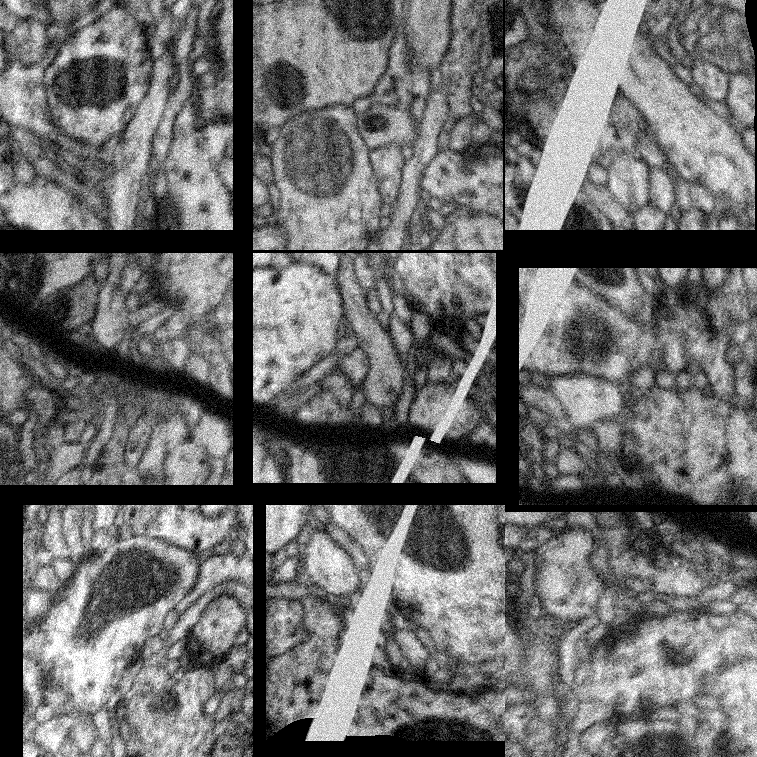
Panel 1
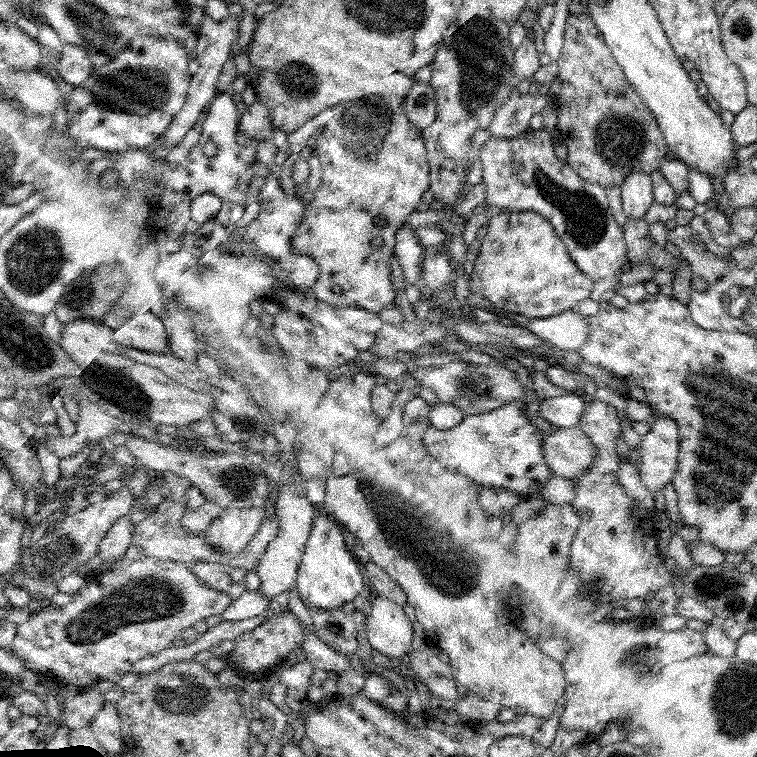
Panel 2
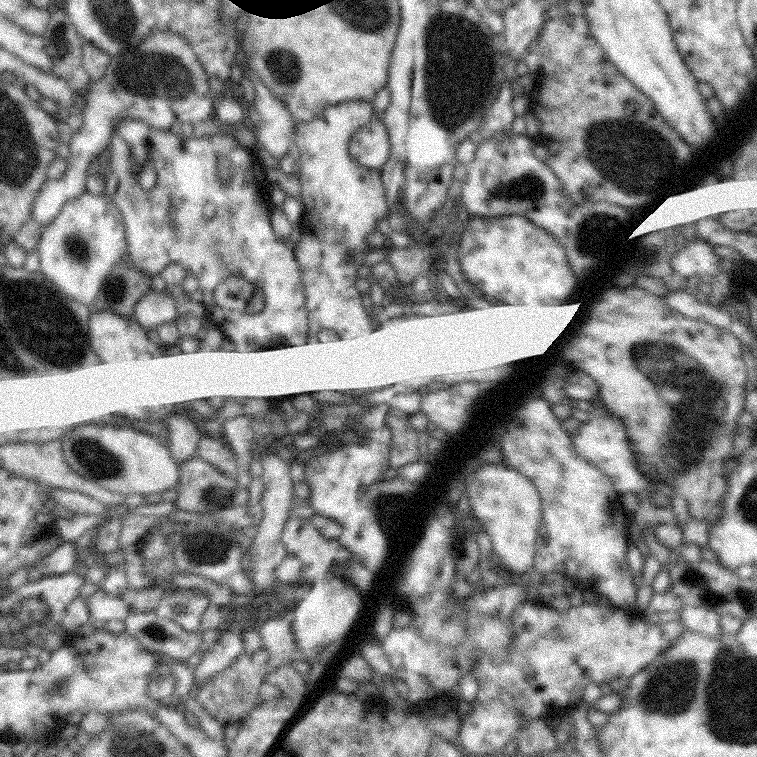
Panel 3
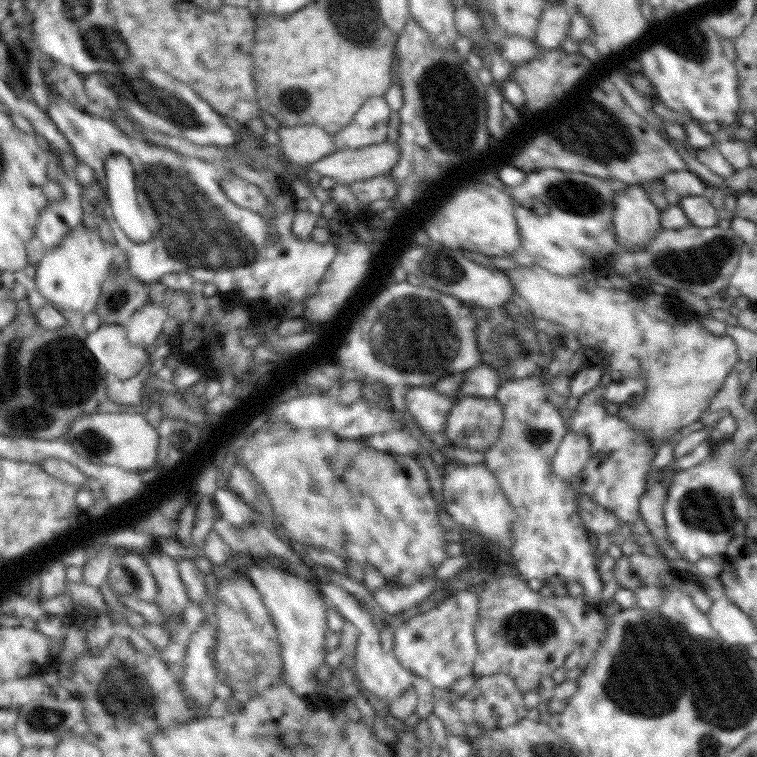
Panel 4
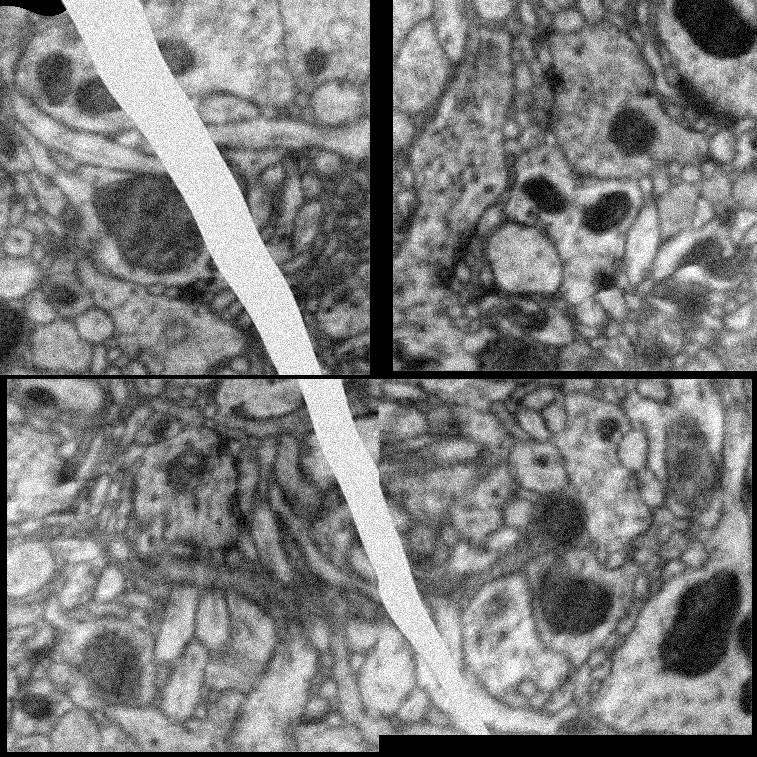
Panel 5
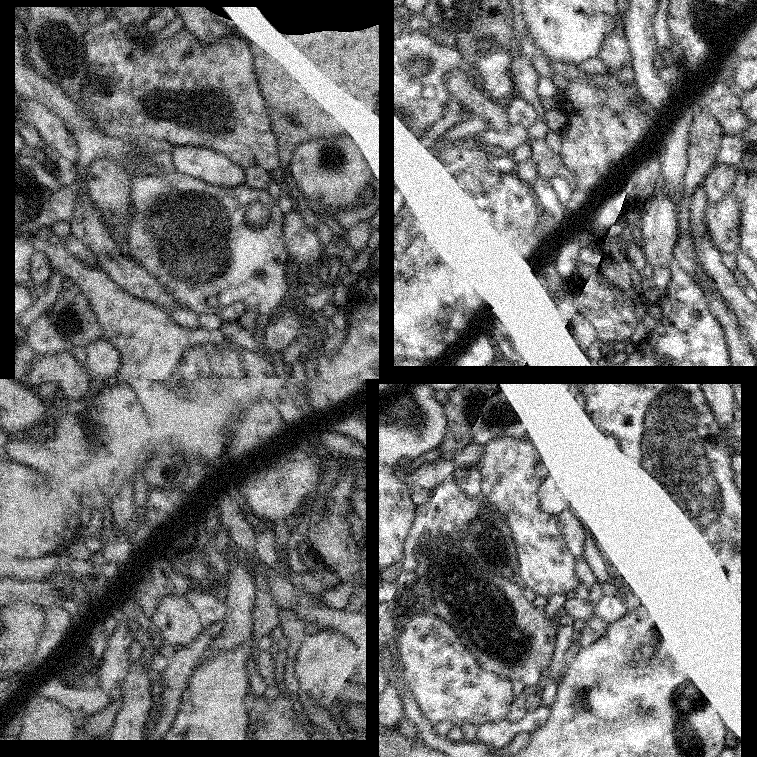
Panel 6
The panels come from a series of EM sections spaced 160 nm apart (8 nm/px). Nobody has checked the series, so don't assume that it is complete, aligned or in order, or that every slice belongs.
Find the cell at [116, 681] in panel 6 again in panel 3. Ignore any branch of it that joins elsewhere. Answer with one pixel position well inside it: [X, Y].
[187, 605]

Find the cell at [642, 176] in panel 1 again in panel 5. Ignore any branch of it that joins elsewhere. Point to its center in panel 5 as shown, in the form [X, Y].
[643, 240]

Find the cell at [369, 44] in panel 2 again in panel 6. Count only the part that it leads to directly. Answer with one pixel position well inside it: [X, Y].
[330, 55]

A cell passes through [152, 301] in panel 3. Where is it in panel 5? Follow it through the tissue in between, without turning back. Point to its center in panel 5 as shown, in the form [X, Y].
[96, 326]

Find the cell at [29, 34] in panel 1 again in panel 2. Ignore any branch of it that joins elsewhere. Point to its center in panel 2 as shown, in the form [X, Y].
[76, 68]

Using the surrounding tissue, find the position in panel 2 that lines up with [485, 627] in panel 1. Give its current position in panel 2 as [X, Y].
[491, 660]

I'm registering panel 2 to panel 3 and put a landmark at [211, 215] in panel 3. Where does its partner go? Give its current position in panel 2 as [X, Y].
[184, 205]

